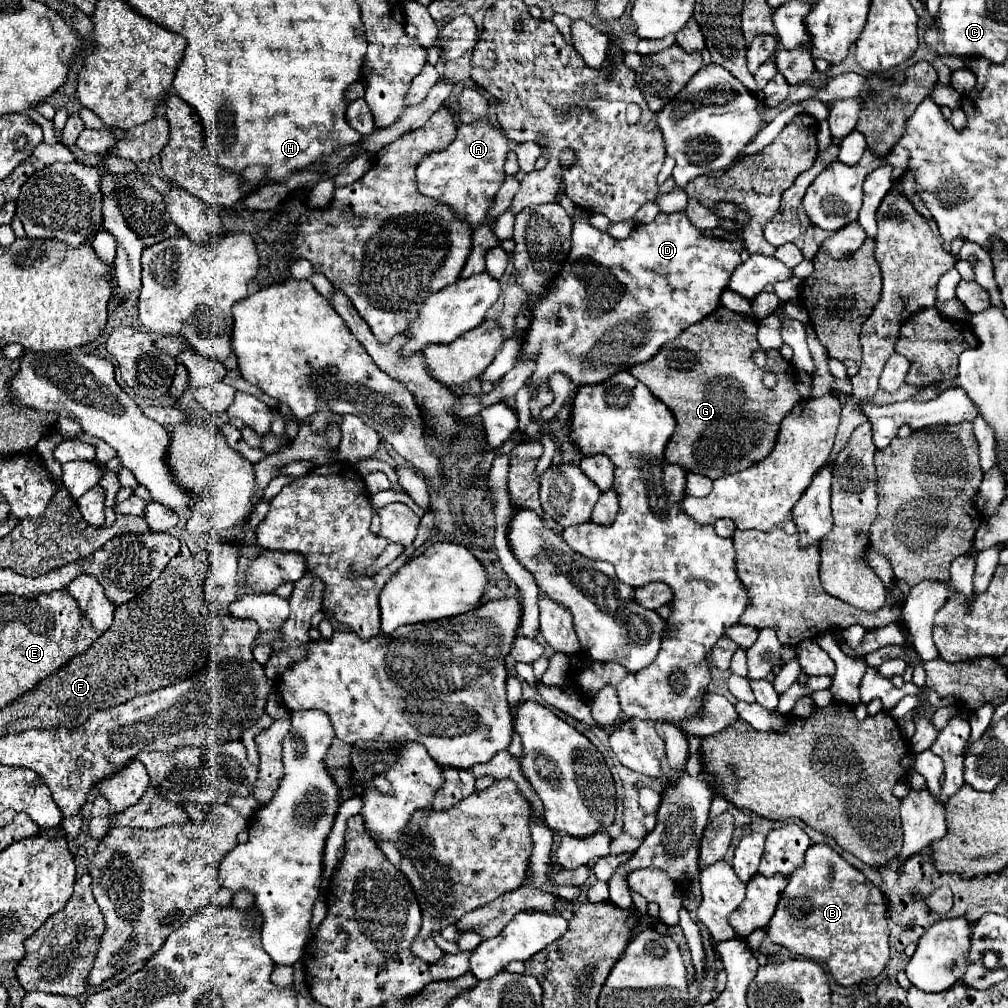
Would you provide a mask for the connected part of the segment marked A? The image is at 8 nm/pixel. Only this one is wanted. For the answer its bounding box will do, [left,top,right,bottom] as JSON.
[417,121,509,227]

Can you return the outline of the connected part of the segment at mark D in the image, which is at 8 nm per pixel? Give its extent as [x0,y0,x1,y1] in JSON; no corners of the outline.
[521,209,745,399]

